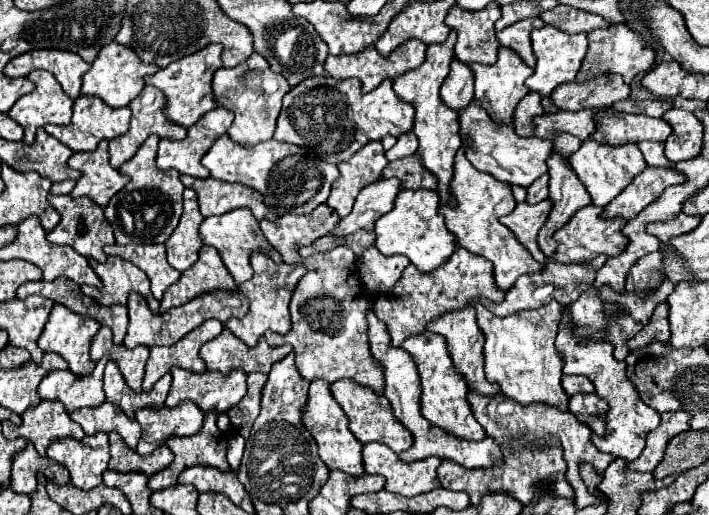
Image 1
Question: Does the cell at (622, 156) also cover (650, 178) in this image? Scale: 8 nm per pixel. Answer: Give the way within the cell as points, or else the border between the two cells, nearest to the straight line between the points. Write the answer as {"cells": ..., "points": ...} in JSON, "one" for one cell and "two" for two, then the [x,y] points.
{"cells":"two","points":[[613,199],[619,196],[620,192],[623,192],[624,188],[627,188],[628,184],[631,184],[632,180],[640,172],[643,172],[647,165]]}

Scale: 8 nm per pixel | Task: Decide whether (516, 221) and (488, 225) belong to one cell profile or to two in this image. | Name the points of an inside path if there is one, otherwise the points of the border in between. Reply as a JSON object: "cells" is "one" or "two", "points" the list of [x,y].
{"cells":"two","points":[[517,203],[514,211],[502,216],[499,221],[506,228],[509,228],[509,231],[513,232],[518,242],[533,257],[538,259]]}

